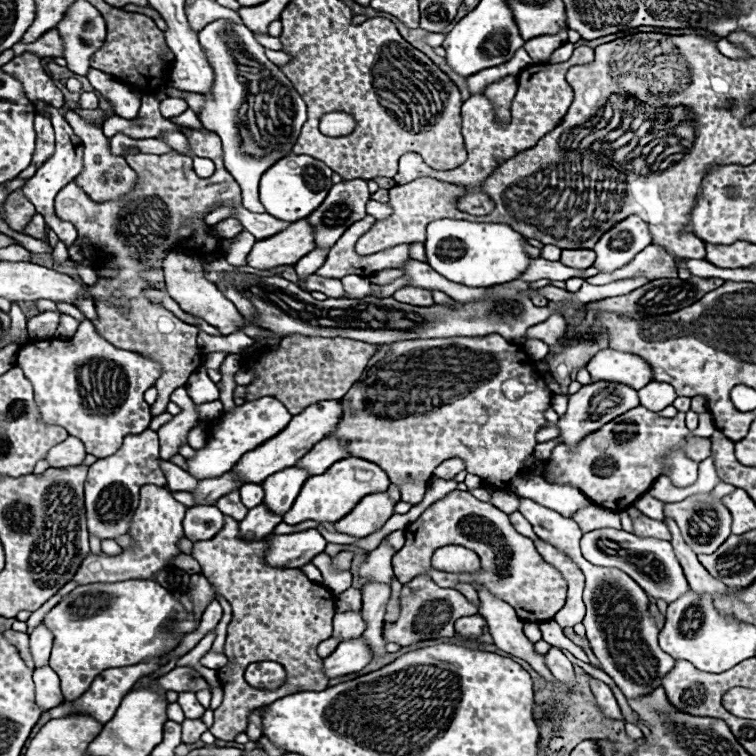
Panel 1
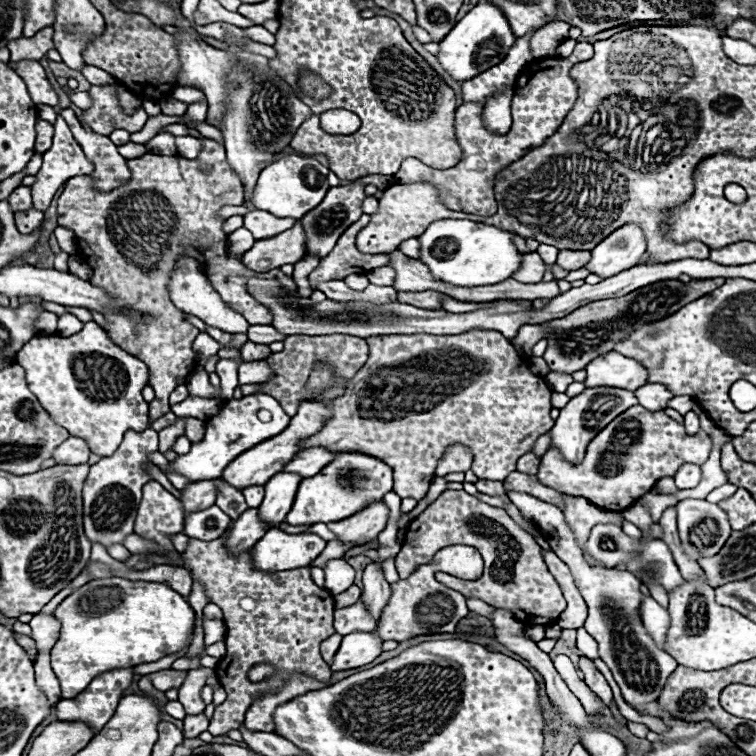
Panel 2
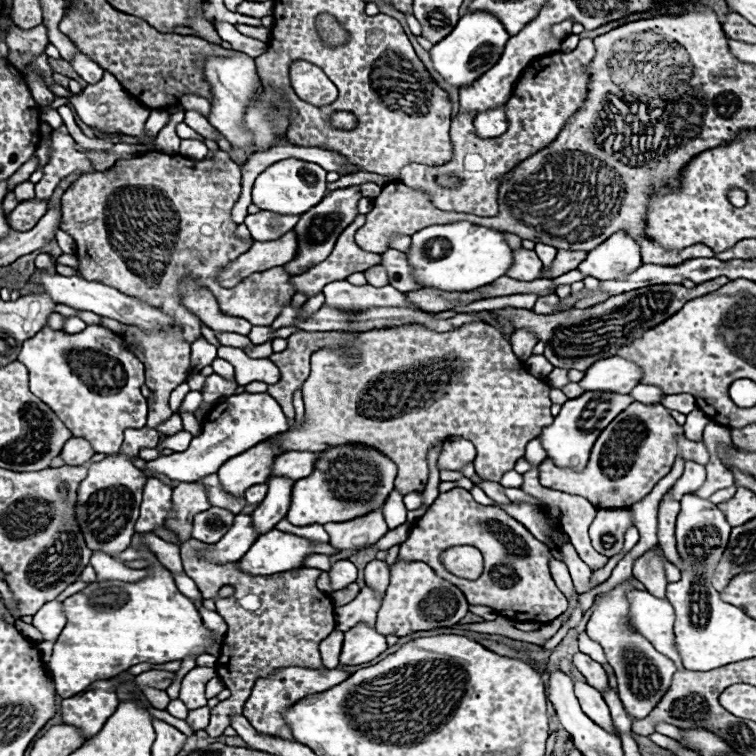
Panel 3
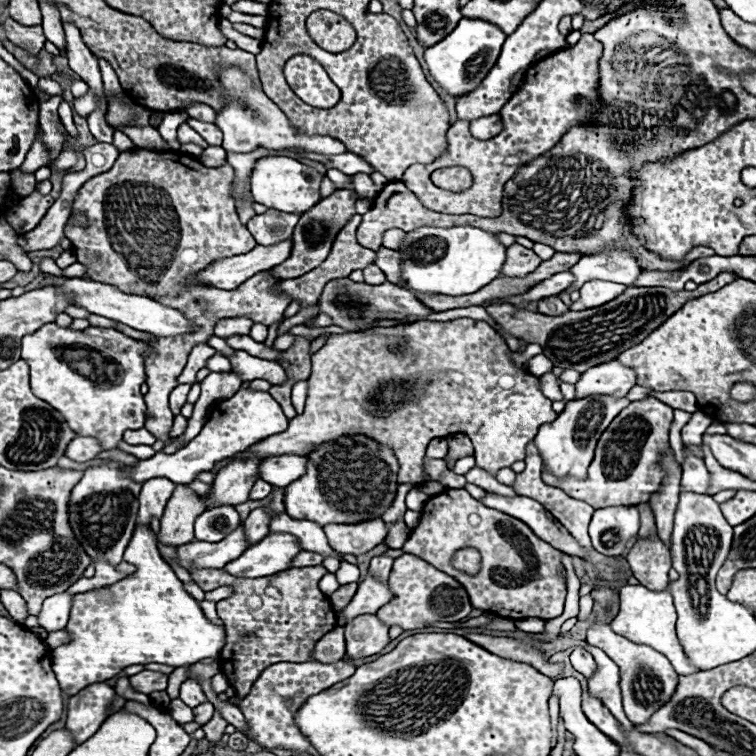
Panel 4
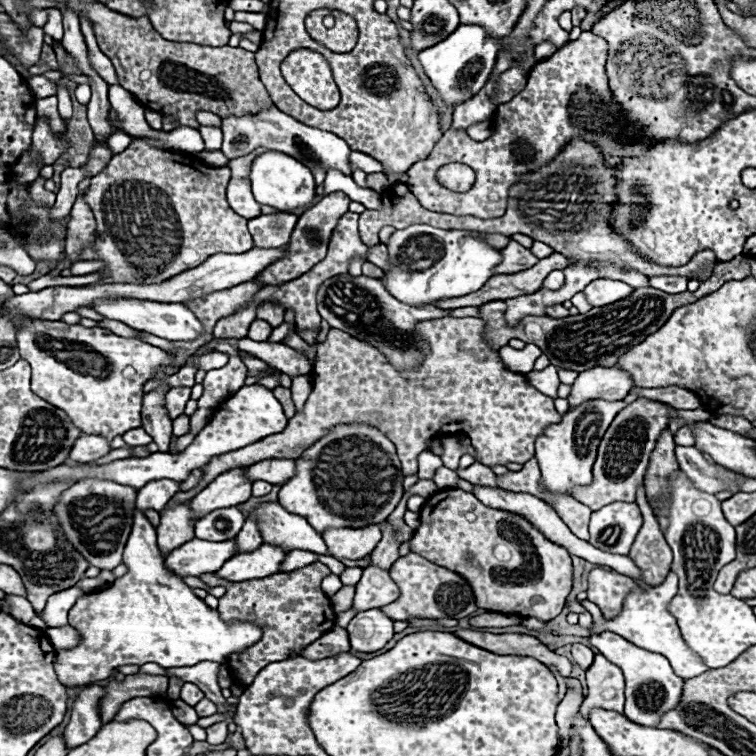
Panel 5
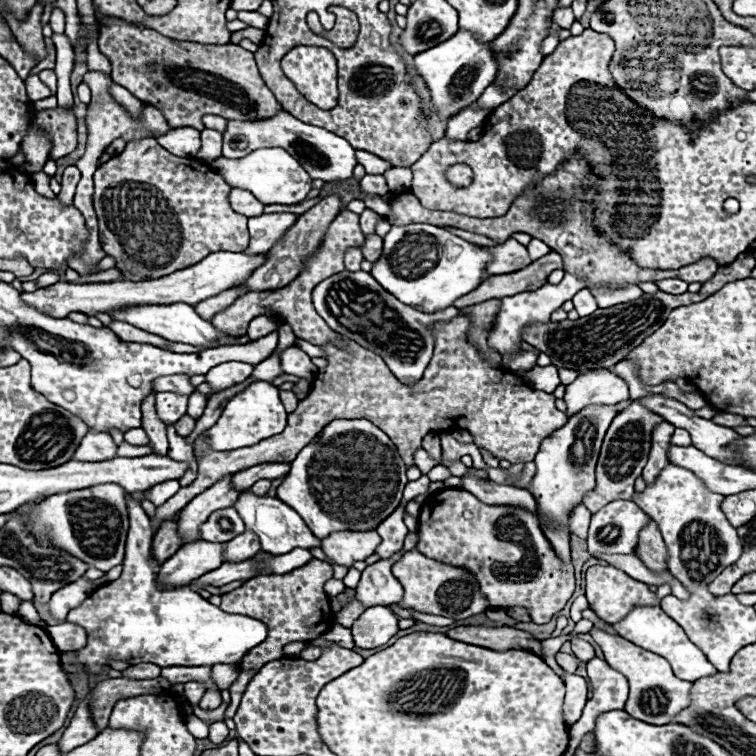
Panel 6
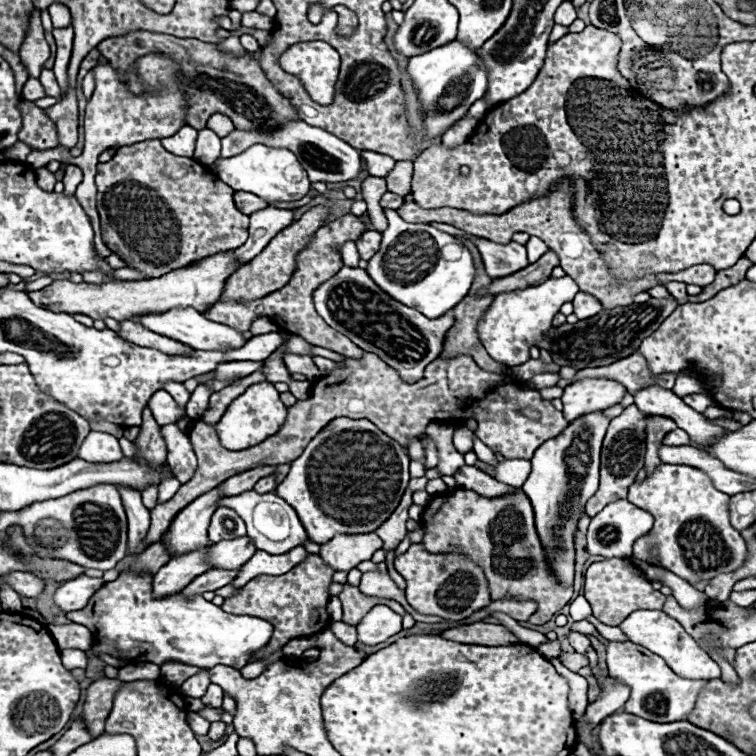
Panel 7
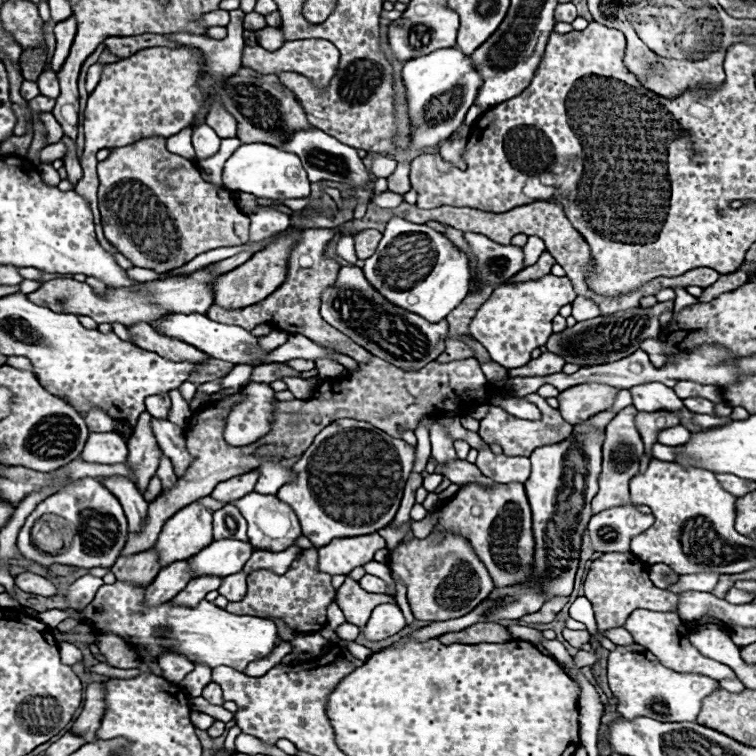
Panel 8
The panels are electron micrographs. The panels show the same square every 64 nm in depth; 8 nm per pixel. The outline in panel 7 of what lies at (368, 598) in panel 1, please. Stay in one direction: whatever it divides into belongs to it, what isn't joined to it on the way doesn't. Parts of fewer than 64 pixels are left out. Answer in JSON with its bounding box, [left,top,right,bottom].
[376,492,412,554]

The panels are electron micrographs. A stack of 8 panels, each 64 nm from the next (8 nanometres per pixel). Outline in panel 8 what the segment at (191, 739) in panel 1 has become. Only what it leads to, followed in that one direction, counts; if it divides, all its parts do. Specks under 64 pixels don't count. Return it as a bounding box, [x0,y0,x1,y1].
[202,682,222,706]

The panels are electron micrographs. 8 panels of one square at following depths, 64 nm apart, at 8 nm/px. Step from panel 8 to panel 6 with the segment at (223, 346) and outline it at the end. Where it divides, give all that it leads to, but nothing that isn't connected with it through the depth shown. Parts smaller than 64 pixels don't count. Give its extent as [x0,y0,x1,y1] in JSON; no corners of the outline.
[110,304,236,346]

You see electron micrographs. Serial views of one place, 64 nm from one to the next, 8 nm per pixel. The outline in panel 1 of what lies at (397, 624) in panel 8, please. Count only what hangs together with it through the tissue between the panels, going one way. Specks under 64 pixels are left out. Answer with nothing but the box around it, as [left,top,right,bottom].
[322,638,372,678]

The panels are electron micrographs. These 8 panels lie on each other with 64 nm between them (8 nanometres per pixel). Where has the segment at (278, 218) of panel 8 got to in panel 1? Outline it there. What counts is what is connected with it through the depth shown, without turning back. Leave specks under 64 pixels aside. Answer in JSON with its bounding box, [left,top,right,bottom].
[210,202,290,240]

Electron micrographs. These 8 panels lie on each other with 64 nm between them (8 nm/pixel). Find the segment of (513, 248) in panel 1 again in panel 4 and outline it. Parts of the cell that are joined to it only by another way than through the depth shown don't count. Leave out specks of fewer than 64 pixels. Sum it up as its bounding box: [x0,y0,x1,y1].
[402,226,506,294]

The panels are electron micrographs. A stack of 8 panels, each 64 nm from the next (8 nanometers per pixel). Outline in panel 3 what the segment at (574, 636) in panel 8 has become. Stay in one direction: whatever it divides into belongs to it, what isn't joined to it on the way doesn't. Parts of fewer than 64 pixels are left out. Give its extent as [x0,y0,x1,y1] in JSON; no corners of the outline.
[572,652,608,690]

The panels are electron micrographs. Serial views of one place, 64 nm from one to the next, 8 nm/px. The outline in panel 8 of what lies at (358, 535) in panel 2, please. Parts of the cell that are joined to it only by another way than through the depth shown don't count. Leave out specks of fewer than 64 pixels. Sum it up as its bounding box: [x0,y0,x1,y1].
[318,532,386,576]

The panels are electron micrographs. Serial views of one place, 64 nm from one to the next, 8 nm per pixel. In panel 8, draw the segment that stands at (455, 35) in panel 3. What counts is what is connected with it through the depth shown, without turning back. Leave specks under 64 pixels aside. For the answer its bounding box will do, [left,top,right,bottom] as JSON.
[402,46,482,148]

